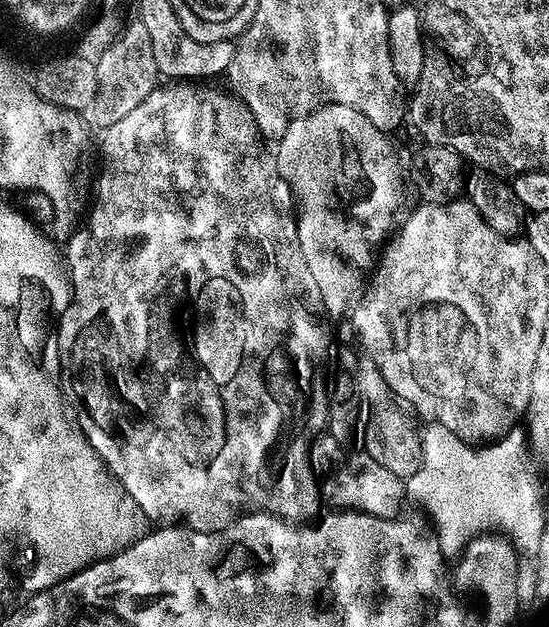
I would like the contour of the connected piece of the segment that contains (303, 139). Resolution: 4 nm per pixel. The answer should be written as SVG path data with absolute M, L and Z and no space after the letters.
M323 106L312 114L293 119L289 128L285 128L285 136L278 139L279 150L274 151L278 177L291 185L299 201L297 229L301 256L305 256L305 264L313 272L318 301L323 301L324 308L335 318L346 314L348 317L359 306L377 265L377 255L396 225L395 213L403 202L405 178L399 175L399 158L387 138L390 137L361 116L361 112L348 106Z

